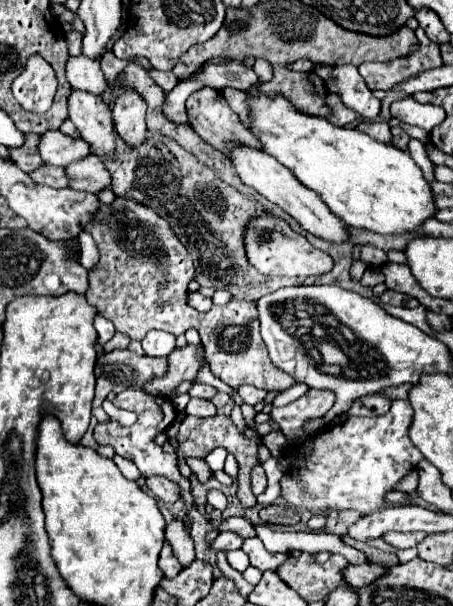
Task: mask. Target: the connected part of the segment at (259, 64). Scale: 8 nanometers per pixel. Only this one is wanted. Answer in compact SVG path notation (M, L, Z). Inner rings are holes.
M255 60L255 74L259 76L261 82L269 82L273 76L273 66L267 60Z

